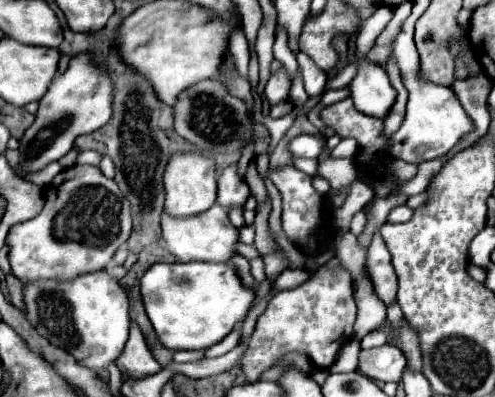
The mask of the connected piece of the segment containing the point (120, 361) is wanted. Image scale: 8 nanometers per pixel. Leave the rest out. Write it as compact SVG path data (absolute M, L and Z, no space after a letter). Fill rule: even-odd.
M131 322L131 334L129 334L129 340L127 340L121 356L117 358L117 368L119 368L123 380L153 376L161 370L159 362L153 358L151 350L145 344L145 338L135 322Z

